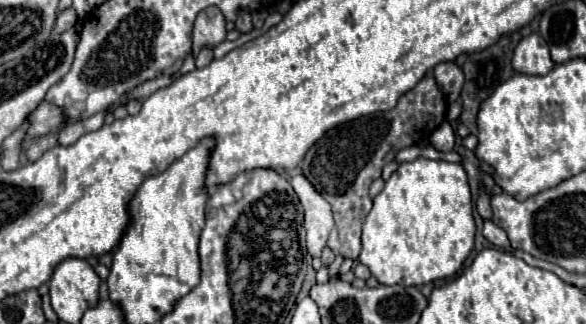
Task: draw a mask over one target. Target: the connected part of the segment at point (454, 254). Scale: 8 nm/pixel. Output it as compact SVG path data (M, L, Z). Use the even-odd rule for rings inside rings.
M417 157L415 161L401 163L389 177L383 191L373 199L373 209L363 225L363 249L359 261L371 269L371 273L383 285L425 285L435 279L455 275L463 261L471 255L475 239L473 201L469 181L463 165L449 163L443 159Z

